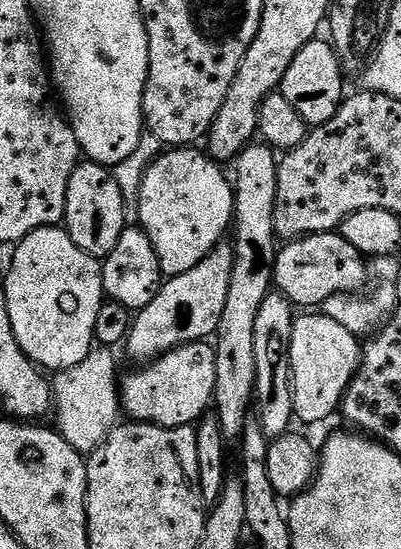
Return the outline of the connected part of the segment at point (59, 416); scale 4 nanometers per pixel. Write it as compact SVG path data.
M95 345L80 364L57 371L52 378L53 425L62 438L83 456L100 448L102 441L120 422L120 373L114 354L111 347Z

